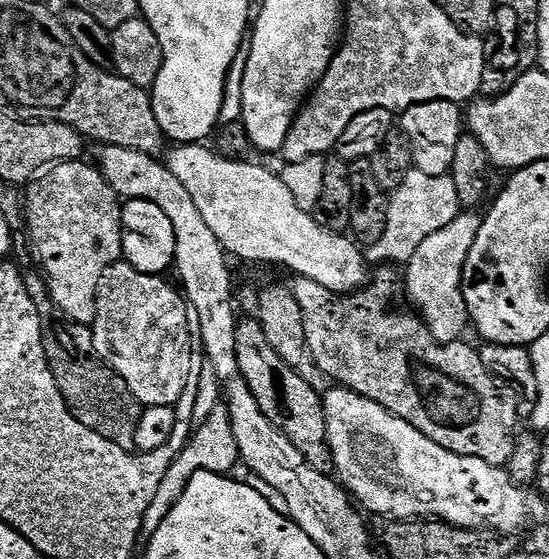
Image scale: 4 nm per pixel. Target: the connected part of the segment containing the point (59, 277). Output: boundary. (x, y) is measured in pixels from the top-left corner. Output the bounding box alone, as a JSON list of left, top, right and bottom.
[25,160,123,326]

